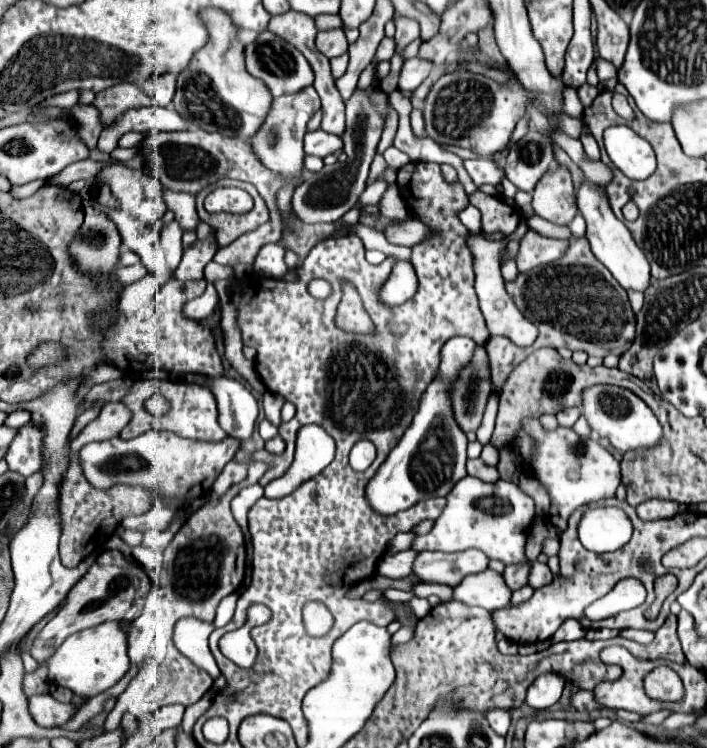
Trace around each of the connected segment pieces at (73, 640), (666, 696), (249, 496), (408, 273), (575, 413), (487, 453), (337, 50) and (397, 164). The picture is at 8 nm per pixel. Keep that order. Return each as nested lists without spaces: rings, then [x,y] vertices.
[[[103,623],[93,629],[85,629],[65,639],[65,643],[49,657],[47,661],[49,681],[71,689],[85,699],[91,699],[109,687],[113,687],[127,671],[129,671],[129,657],[127,657],[127,633],[121,629],[121,623]]]
[[[655,667],[645,677],[645,691],[653,699],[679,701],[683,697],[683,683],[669,667]]]
[[[251,485],[245,487],[237,493],[237,497],[231,501],[231,509],[233,509],[233,517],[239,523],[239,527],[243,529],[243,534],[246,540],[250,539],[250,532],[248,529],[248,511],[251,505],[263,497],[263,487],[261,485]]]
[[[397,261],[389,279],[381,287],[381,303],[401,305],[409,301],[417,291],[417,277],[409,261]]]
[[[577,407],[563,409],[563,411],[557,413],[557,421],[559,421],[559,425],[563,425],[563,427],[573,427],[575,421],[579,419],[579,415],[581,415],[581,411],[579,411]]]
[[[487,443],[487,445],[483,447],[481,459],[483,459],[487,465],[491,465],[491,467],[497,467],[497,463],[499,463],[499,451],[497,451],[497,449],[495,449],[491,443]]]
[[[331,29],[331,31],[319,31],[317,39],[315,39],[317,49],[325,55],[325,57],[337,57],[347,53],[347,37],[343,33],[343,29]]]
[[[389,147],[389,149],[383,153],[383,157],[385,157],[387,165],[393,167],[393,169],[401,169],[403,165],[409,163],[409,157],[407,157],[403,151],[399,151],[397,147]]]

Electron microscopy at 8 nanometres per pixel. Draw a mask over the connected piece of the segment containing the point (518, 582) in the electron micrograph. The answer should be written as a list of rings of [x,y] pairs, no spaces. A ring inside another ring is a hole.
[[[521,563],[521,565],[513,565],[513,567],[505,567],[505,583],[515,591],[523,585],[527,585],[527,577],[529,577],[529,563]]]

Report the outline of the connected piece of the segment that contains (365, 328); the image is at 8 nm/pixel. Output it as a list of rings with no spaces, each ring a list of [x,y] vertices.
[[[341,283],[341,285],[343,285],[343,299],[339,303],[337,317],[335,317],[337,327],[351,333],[374,333],[375,327],[369,315],[365,313],[361,297],[357,295],[357,289],[351,283]]]

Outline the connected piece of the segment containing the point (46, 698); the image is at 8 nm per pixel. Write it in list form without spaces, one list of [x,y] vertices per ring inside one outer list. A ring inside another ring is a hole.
[[[35,695],[29,699],[29,711],[39,727],[61,727],[77,713],[71,703],[59,703],[51,695]]]

